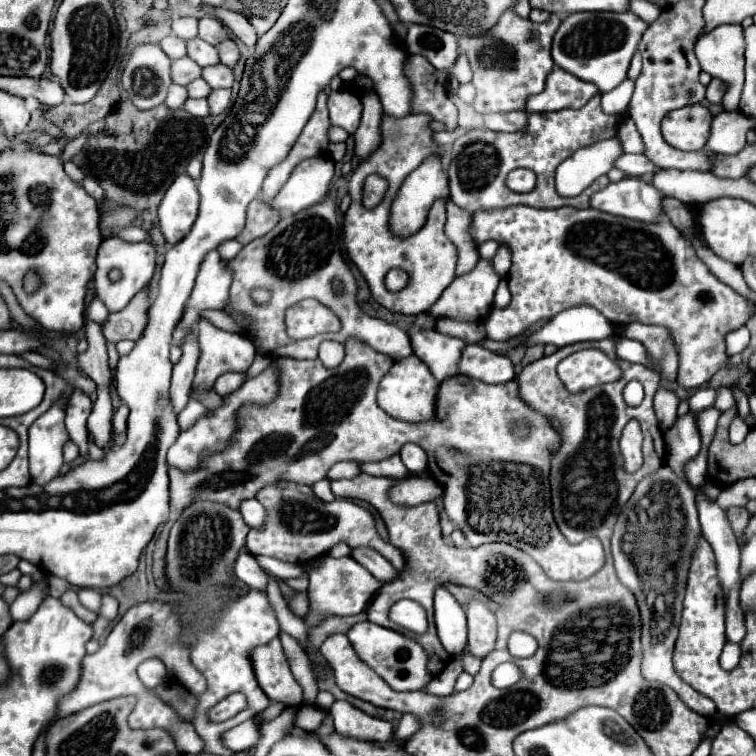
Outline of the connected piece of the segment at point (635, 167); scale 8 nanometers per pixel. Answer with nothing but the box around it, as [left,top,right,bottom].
[615,155,661,177]

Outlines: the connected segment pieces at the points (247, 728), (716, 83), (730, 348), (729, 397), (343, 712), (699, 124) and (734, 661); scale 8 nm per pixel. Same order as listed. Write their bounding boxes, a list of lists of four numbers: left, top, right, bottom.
[[223,719,257,751],[705,79,727,103],[727,327,749,355],[713,387,733,411],[329,700,394,742],[661,105,711,151],[719,641,740,671]]

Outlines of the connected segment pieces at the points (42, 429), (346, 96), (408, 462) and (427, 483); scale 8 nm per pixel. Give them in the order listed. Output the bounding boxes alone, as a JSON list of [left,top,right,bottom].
[[29,401,69,485],[329,89,363,135],[399,443,427,473],[389,477,441,507]]

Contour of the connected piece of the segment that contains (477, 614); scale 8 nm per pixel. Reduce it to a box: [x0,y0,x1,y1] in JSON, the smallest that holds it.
[467,599,497,659]

